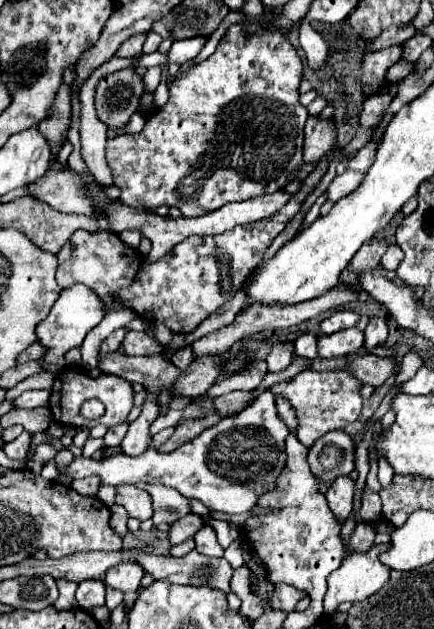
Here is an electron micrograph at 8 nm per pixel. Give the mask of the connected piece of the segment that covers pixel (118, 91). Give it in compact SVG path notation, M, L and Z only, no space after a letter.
M119 70L105 76L95 94L97 116L111 126L125 126L131 114L137 110L139 98L143 94L143 80L135 70Z

